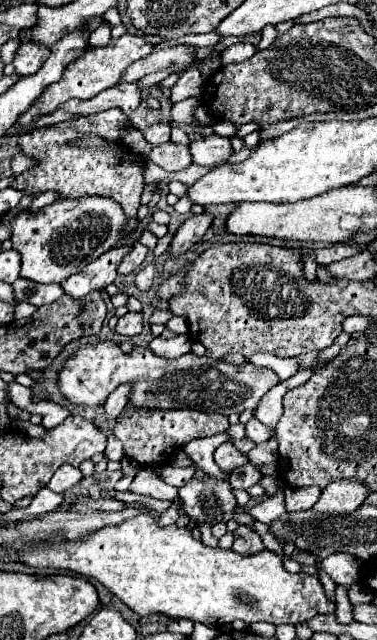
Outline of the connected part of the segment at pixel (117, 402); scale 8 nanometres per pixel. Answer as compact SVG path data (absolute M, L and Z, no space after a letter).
M123 384L119 386L119 390L113 390L105 402L105 416L107 420L115 420L127 406L129 402L129 396L131 396L131 390L133 386L131 384Z

